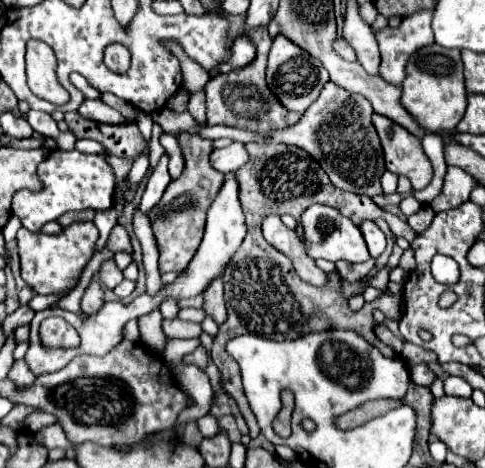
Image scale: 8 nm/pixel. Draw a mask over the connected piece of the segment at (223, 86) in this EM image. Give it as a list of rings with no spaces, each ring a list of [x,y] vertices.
[[[256,28],[252,32],[252,40],[256,40],[256,60],[248,64],[248,68],[236,68],[236,72],[218,74],[206,84],[206,108],[208,108],[208,124],[228,124],[234,128],[248,128],[250,132],[256,132],[260,136],[272,134],[276,130],[284,130],[292,124],[296,124],[302,114],[288,112],[280,100],[276,100],[274,92],[266,86],[264,72],[266,72],[266,58],[268,50],[272,46],[272,38],[266,28]]]

